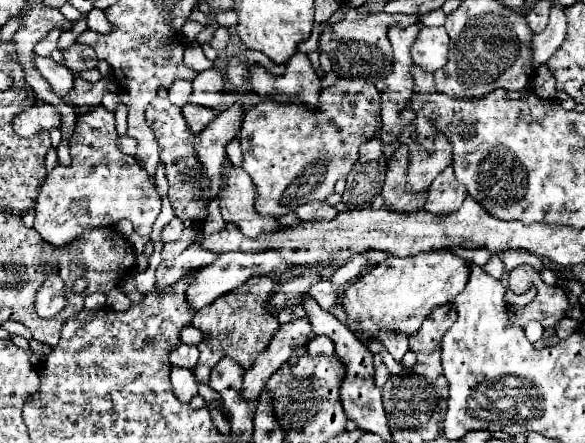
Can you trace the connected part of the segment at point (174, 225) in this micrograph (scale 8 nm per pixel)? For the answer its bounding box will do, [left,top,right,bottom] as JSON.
[162,217,184,242]

